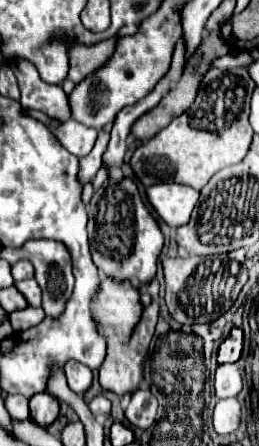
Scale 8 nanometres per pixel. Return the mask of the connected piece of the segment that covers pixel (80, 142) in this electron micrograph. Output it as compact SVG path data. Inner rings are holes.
M24 110L27 115L38 119L44 123L48 129L54 134L54 137L76 157L86 157L94 143L96 143L96 135L98 131L96 129L90 129L86 125L80 125L76 123L74 119L68 119L66 123L62 123L60 126L54 126L51 119L41 111L36 110Z

